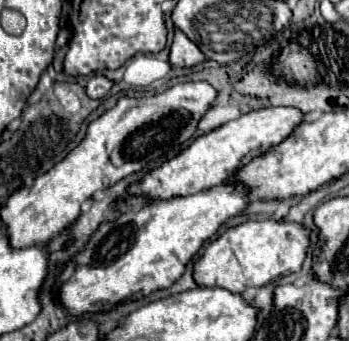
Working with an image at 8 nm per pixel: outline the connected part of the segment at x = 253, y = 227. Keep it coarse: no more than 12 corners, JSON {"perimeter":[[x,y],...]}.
{"perimeter":[[249,220],[193,264],[201,288],[245,294],[297,272],[301,224]]}

